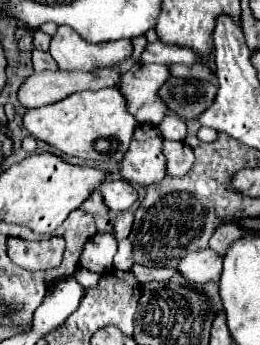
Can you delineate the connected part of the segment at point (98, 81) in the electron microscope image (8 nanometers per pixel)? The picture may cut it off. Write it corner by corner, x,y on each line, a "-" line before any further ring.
136,37
136,39
132,39
132,43
134,43
134,53
132,53
132,57
128,59
128,61
122,61
122,63
118,63
118,65
112,65
112,67
102,67
102,69
94,69
94,71
42,71
42,73
34,73
34,75
30,75
24,83
22,83
22,87
20,87
20,91
18,91
18,99
20,99
20,103
26,107
26,109
32,109
32,107
42,107
42,105
50,105
50,103
58,103
58,101
62,101
64,97
68,97
68,95
72,95
72,93
78,93
78,91
86,91
86,89
92,89
92,91
96,91
96,89
102,89
102,87
110,87
110,85
118,85
120,83
120,77
132,67
132,65
136,65
138,61
140,61
140,55
142,55
142,51
146,49
146,39
144,37

